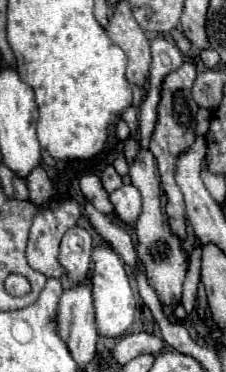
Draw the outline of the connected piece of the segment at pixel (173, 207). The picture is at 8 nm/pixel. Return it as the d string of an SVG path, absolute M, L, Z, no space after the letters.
M194 60L184 62L178 70L170 72L164 82L162 82L162 92L160 92L160 102L158 102L158 122L150 140L150 152L154 154L156 162L158 162L158 172L160 172L160 180L162 180L162 188L168 196L168 222L172 226L172 230L184 238L186 236L186 224L184 224L184 200L182 200L182 192L178 188L178 184L174 182L174 162L176 156L186 150L192 142L194 142L194 128L196 128L196 112L198 112L198 104L192 98L192 84L196 78L196 66Z

